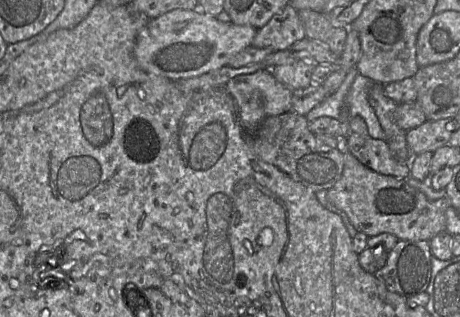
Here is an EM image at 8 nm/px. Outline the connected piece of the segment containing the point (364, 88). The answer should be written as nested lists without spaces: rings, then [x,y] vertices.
[[[356,68],[349,69],[337,91],[310,110],[305,117],[309,122],[327,116],[341,123],[350,121],[354,116],[360,116],[364,119],[368,134],[372,138],[385,140],[385,134],[375,111],[368,102],[369,90],[374,83],[357,73]]]

